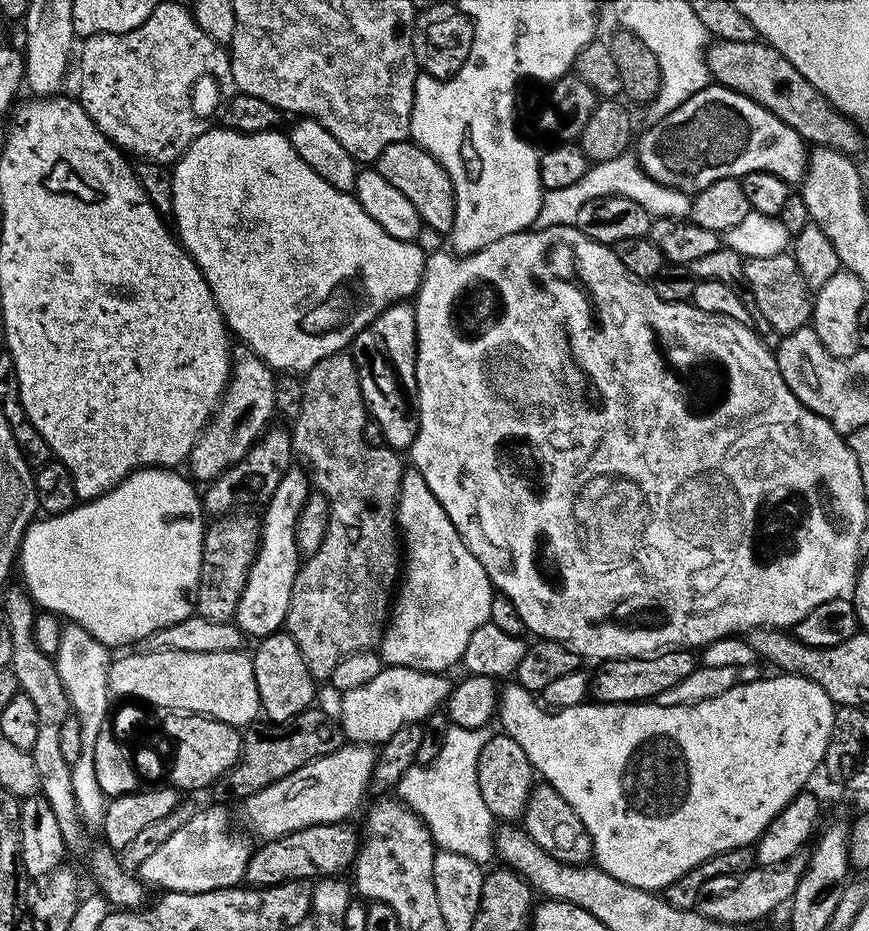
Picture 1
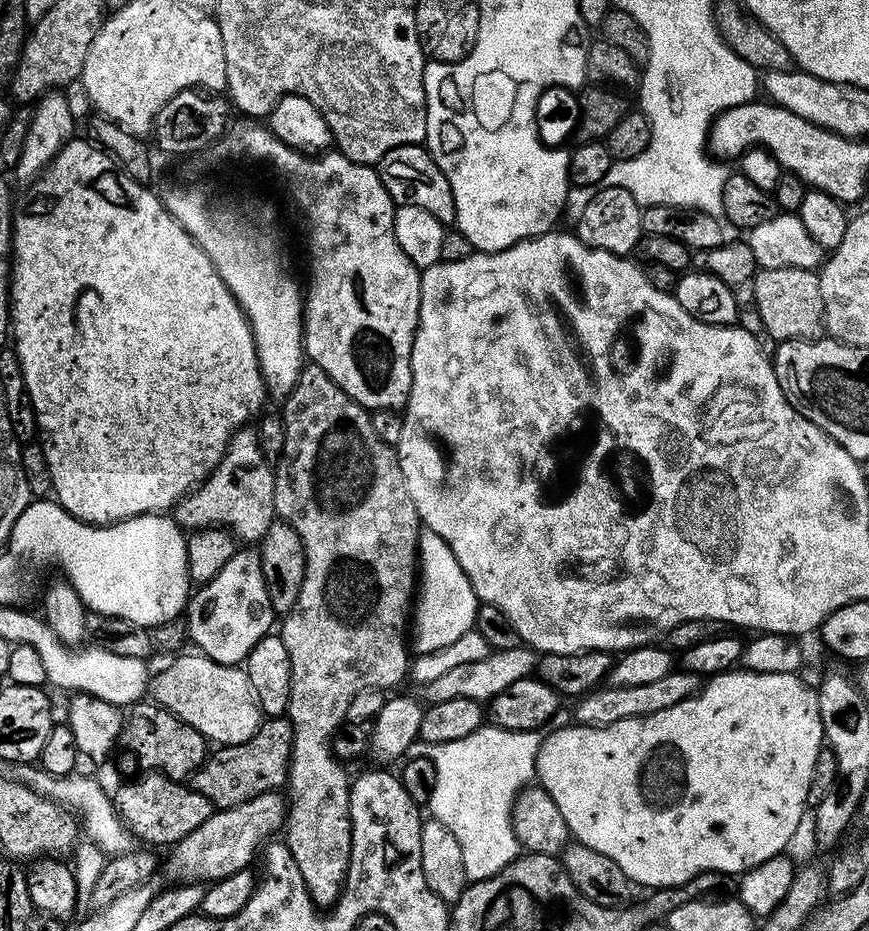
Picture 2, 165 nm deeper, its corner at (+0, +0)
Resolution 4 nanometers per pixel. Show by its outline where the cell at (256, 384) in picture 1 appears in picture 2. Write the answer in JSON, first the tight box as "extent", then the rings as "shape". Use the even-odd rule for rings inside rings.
{"extent":[170,426,277,542],"shape":[[[245,426],[232,435],[232,441],[216,469],[188,495],[183,496],[176,507],[171,509],[170,515],[184,530],[222,528],[227,529],[237,541],[259,542],[270,529],[273,520],[277,519],[275,485],[276,473],[273,465],[268,464],[263,456],[257,429]]]}

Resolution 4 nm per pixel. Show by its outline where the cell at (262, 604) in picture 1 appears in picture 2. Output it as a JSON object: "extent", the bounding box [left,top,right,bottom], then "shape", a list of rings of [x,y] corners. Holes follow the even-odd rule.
{"extent":[186,546,273,666],"shape":[[[248,546],[243,550],[237,550],[228,562],[212,580],[201,583],[199,587],[191,593],[186,605],[186,636],[189,641],[197,644],[199,651],[219,664],[231,664],[233,666],[243,665],[248,659],[250,650],[258,646],[258,642],[264,636],[273,631],[272,602],[270,594],[267,592],[266,578],[263,577],[262,562],[260,553],[255,547]]]}

